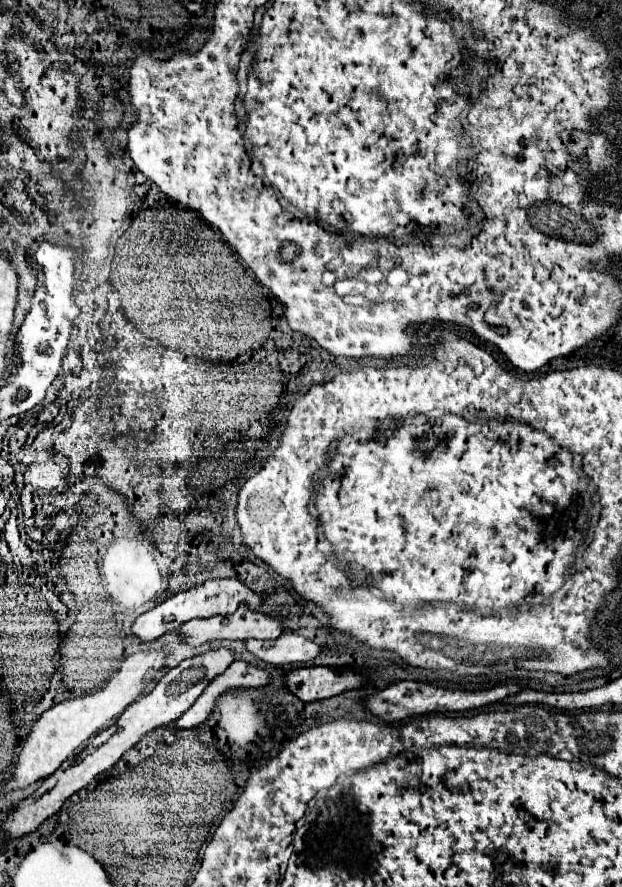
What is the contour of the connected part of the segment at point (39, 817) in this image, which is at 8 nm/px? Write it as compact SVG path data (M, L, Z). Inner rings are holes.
M219 647L219 649L209 649L201 655L191 657L191 659L185 659L177 667L169 669L151 693L145 693L139 699L135 699L121 713L119 721L115 721L111 727L103 729L97 737L93 737L81 753L77 753L73 759L67 759L51 777L47 777L43 781L43 785L31 797L23 799L11 811L11 815L3 823L3 829L5 829L3 847L5 847L5 841L9 837L21 837L25 833L33 833L47 817L57 813L61 809L61 805L73 793L87 787L97 775L111 769L123 757L123 753L127 753L129 749L133 749L139 743L139 739L143 735L155 731L157 727L169 725L171 721L175 721L175 717L181 717L195 703L195 697L199 697L199 693L203 693L207 681L211 681L211 677L217 677L219 673L223 673L227 669L227 665L231 665L231 661L235 661L235 653L227 647Z

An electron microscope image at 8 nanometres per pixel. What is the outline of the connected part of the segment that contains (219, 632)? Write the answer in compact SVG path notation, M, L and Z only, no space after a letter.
M239 605L231 615L191 619L181 627L181 633L189 645L197 647L213 639L275 639L283 633L283 625L277 617Z

